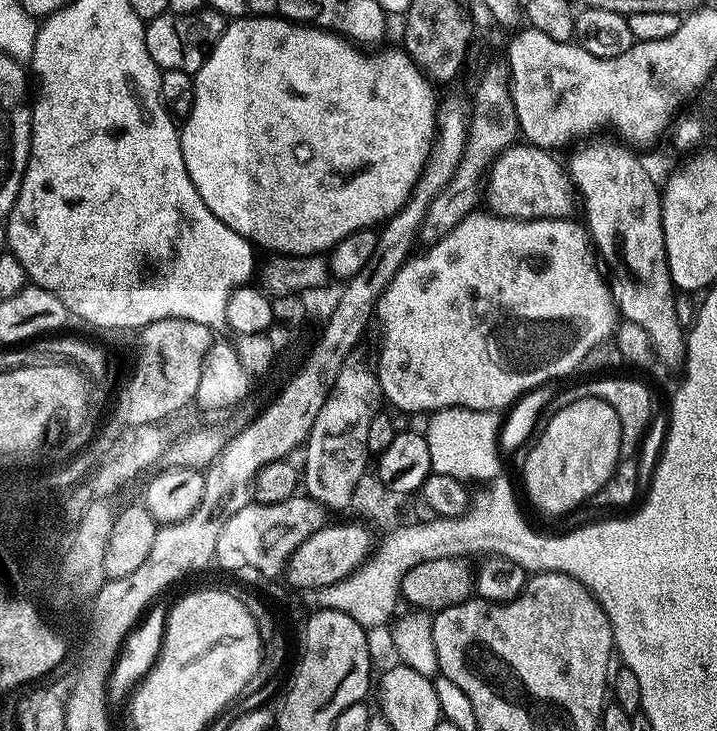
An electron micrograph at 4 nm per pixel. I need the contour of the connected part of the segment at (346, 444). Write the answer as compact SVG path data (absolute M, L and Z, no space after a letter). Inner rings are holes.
M349 363L328 389L328 397L314 418L314 426L303 445L302 488L307 495L325 509L348 508L354 498L355 487L370 468L368 435L370 421L382 408L380 379L371 367L359 368Z

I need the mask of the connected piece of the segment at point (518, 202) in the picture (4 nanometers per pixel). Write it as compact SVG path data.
M516 142L513 143L512 147L508 148L506 151L501 152L495 160L492 161L492 167L487 169L486 180L488 176L488 204L490 207L491 215L494 216L505 216L508 220L559 220L561 218L568 218L573 215L572 213L572 200L574 204L574 189L572 187L571 181L568 178L568 174L563 163L560 164L555 160L553 153L546 148L537 148L534 144L529 144L527 142Z

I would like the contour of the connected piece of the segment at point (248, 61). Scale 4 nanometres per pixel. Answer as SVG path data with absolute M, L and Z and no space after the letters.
M241 16L225 27L224 33L204 59L204 65L194 73L194 106L180 128L180 145L186 170L198 194L202 194L202 202L206 202L206 206L210 206L212 213L226 222L230 230L252 241L257 249L269 248L269 253L285 256L324 254L359 228L372 228L387 222L408 201L408 195L416 185L432 148L436 131L438 96L432 93L433 81L424 76L403 50L390 53L385 60L371 60L358 52L361 51L349 41L334 32L325 32L323 28L281 20L279 16Z

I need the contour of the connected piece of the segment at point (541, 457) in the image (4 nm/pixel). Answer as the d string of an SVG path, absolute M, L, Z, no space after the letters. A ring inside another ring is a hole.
M598 397L582 398L570 402L566 410L559 410L547 423L539 429L532 449L524 460L524 488L528 496L544 512L552 516L560 516L571 508L579 506L583 500L588 500L592 495L603 493L606 482L614 474L620 455L620 423L614 406L600 400Z

